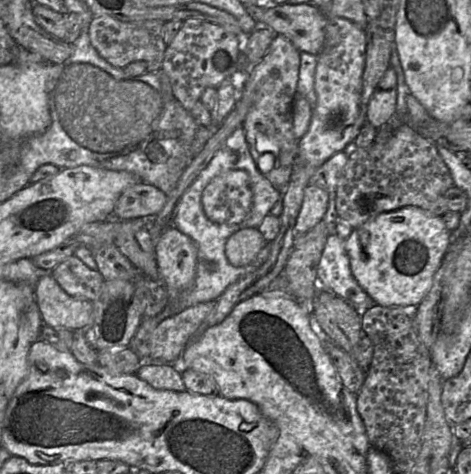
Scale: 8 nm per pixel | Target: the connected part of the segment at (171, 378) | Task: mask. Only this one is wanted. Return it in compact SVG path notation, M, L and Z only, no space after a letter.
M142 362L137 376L156 390L184 391L182 372L175 364Z

